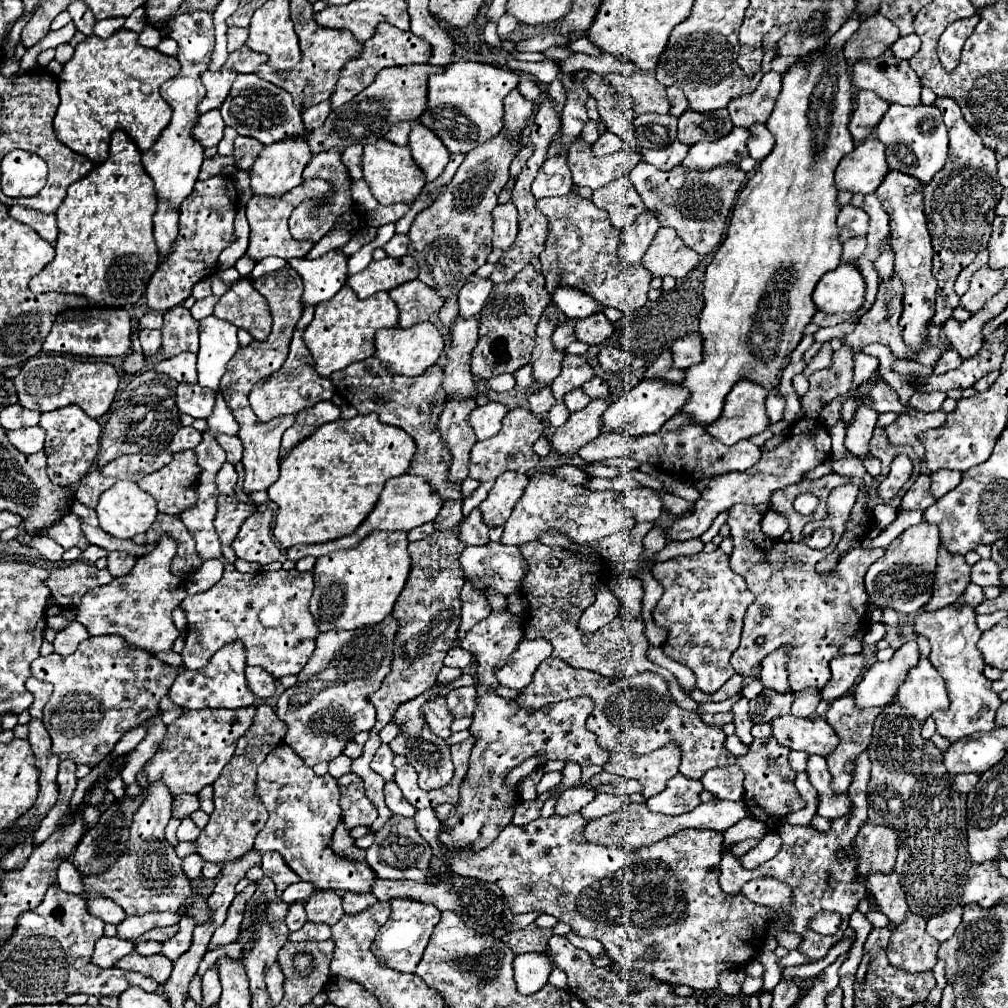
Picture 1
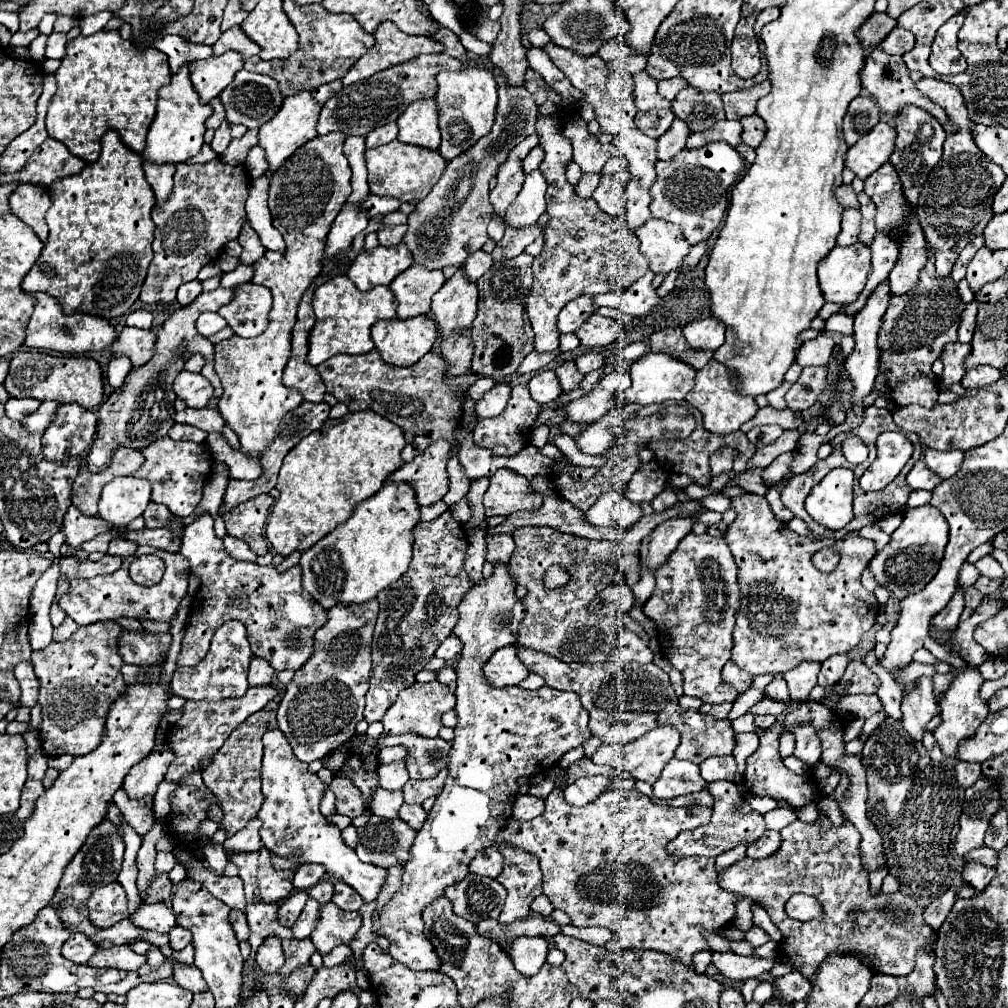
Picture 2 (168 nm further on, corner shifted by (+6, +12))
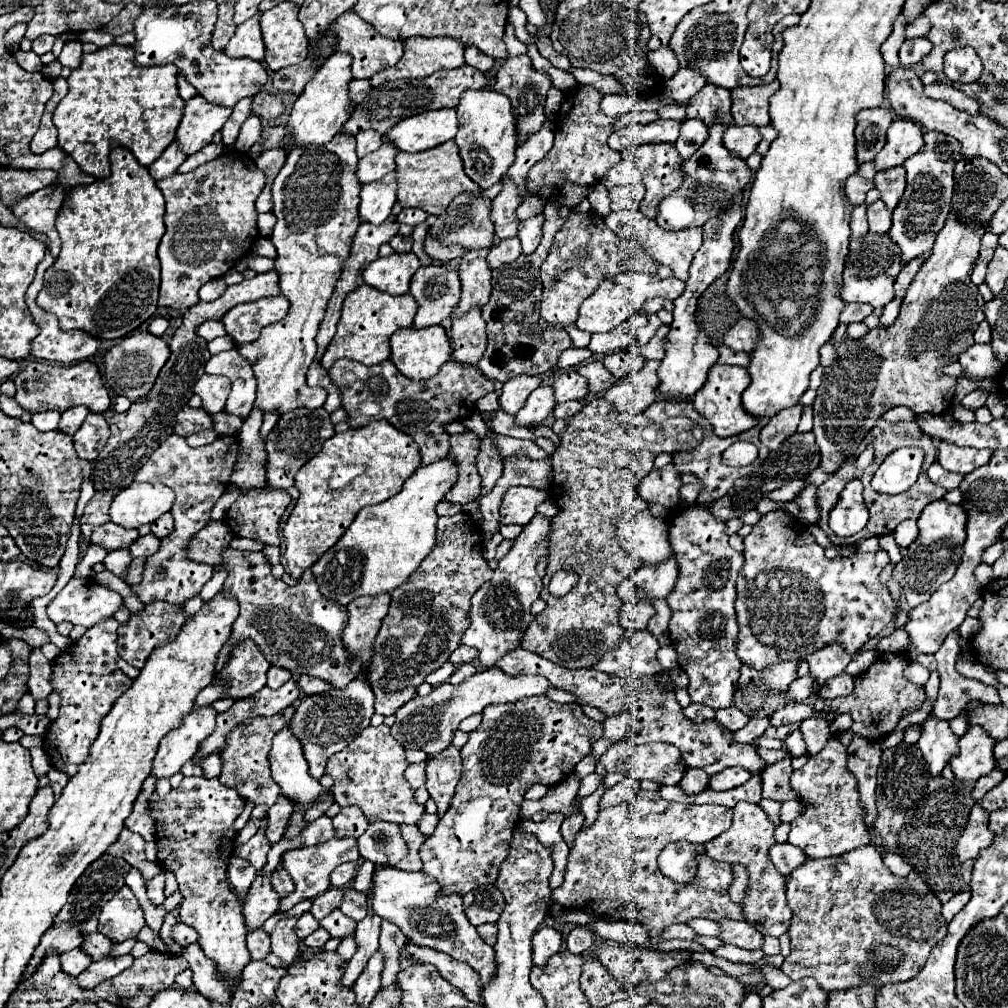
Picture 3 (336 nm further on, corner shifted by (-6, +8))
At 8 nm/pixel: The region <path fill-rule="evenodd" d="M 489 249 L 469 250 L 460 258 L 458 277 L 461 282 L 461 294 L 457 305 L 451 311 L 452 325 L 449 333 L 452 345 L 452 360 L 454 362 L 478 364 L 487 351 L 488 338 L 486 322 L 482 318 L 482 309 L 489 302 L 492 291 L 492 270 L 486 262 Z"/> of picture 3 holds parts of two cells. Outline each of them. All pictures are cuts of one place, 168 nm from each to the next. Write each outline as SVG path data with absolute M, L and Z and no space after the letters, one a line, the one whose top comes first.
M489 249L469 250L460 258L458 277L461 294L451 311L451 319L457 319L474 309L484 309L492 291L492 270L486 262Z
M474 309L453 319L449 333L454 362L478 364L487 351L488 338L482 309Z

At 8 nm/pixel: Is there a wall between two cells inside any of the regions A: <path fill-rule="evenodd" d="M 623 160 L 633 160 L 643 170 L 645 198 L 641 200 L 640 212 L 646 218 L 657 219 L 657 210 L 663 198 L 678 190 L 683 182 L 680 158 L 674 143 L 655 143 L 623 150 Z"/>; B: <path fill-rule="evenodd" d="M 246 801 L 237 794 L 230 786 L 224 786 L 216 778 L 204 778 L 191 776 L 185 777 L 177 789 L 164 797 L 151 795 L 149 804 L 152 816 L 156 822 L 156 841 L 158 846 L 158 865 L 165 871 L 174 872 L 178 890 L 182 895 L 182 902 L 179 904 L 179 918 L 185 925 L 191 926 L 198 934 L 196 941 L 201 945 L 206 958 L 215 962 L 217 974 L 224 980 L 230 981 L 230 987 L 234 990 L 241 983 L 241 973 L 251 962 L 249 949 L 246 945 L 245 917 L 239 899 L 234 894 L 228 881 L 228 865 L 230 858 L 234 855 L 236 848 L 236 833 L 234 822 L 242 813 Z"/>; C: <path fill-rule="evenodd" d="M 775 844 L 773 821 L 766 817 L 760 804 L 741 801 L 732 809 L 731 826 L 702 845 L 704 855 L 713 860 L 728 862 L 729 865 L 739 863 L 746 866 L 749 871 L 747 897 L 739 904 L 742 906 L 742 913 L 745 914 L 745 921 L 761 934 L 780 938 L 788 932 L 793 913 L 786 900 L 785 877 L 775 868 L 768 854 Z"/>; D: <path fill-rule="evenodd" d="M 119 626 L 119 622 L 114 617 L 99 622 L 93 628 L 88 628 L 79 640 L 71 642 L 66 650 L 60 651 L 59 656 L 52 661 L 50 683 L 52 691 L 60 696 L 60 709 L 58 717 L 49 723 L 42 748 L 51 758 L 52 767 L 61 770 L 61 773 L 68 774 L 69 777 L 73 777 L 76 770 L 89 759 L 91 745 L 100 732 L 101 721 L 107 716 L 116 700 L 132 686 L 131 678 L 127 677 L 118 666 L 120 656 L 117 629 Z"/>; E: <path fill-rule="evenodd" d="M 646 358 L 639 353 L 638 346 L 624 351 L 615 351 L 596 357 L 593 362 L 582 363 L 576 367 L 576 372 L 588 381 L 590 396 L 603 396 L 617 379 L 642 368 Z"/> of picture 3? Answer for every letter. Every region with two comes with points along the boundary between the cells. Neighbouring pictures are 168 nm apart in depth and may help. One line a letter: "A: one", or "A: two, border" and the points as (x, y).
A: one
B: one
C: one
D: one
E: two, border (600, 358), (599, 361), (602, 365), (618, 378)

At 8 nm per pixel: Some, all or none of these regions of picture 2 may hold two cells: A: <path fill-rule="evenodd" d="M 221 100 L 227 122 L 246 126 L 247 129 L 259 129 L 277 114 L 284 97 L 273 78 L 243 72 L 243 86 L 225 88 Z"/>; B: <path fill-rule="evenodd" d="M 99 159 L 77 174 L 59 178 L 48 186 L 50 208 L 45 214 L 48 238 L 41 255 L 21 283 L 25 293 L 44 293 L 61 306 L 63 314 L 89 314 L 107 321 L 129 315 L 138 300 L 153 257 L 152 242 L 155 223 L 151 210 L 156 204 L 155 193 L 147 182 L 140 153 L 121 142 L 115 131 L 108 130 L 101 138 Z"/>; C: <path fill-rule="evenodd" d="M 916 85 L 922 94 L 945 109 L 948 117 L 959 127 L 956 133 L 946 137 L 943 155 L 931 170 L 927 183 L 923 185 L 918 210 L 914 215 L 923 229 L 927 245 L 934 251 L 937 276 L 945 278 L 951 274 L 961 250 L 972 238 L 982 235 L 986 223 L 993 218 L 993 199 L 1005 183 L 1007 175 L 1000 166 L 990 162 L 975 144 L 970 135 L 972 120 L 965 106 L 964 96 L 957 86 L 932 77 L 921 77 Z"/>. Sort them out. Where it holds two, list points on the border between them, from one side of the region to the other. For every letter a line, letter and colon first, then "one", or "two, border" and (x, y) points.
A: one
B: one
C: one

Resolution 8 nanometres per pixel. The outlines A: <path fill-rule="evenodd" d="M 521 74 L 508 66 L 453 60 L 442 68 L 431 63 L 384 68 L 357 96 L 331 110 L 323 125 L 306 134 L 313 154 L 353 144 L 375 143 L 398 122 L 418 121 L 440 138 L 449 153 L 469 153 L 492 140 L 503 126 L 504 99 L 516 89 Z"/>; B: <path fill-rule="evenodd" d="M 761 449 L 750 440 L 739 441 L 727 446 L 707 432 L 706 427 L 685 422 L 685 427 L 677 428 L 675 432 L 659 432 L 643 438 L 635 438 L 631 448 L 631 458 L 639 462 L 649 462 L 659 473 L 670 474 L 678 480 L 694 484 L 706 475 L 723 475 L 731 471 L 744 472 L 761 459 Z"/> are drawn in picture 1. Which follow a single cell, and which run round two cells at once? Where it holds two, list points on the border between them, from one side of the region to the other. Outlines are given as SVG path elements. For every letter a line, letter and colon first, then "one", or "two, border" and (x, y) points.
A: two, border (443, 68), (433, 72), (426, 79), (426, 105), (418, 120)
B: one

